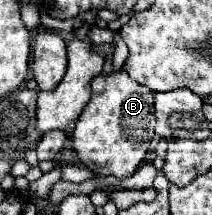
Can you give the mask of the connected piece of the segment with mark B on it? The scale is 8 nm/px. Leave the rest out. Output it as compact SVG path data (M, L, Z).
M124 71L98 75L92 81L92 95L86 103L74 133L72 149L80 163L98 177L130 177L146 159L148 143L154 137L154 93L136 83Z

